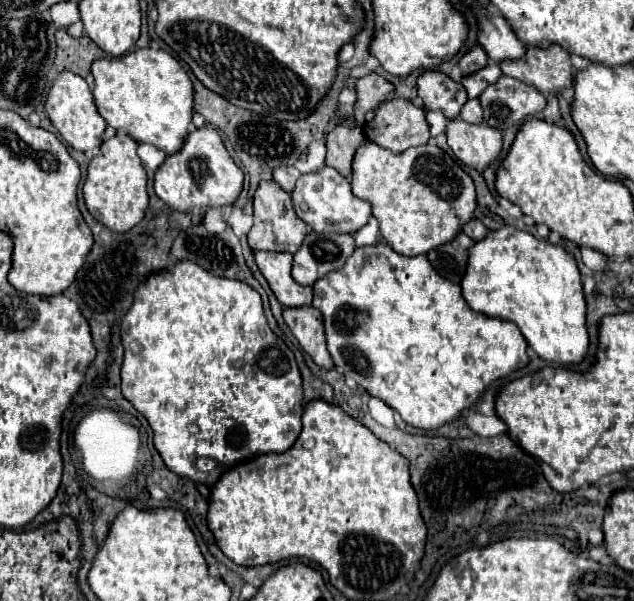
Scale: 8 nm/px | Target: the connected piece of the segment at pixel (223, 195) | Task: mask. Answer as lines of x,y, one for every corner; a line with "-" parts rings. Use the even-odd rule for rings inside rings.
200,128
188,134
182,150
168,156
154,176
156,194
174,210
190,212
194,208
230,206
238,200
244,188
244,172
234,164
220,134
214,128

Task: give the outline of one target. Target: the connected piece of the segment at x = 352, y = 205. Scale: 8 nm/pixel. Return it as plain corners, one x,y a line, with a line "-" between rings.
330,166
322,168
320,172
314,172
314,174
304,174
304,176
300,176
300,180
296,182
296,188
292,192
294,210
316,232
354,234
356,230
360,230
362,226
368,224
368,218
372,216
372,208
368,202
360,200
358,196
352,196
350,188
352,188
350,180
340,176
340,172
336,172

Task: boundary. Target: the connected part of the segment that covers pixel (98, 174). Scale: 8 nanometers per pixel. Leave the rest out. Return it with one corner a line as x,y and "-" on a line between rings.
116,134
102,144
100,154
90,162
84,184
84,200
90,214
112,228
112,232
130,232
136,224
140,224
140,220
144,220
144,212
150,202
146,184
148,174
138,156
138,142
128,134

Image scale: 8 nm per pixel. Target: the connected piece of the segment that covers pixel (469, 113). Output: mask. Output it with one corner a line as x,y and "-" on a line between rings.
468,100
462,108
460,118
466,120
468,124
482,124
484,122
484,110
480,106
480,100

